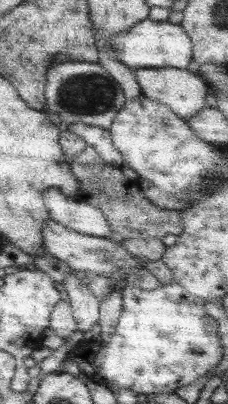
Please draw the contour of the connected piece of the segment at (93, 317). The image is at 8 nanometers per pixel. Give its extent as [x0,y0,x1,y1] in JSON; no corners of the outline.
[62,273,99,336]

